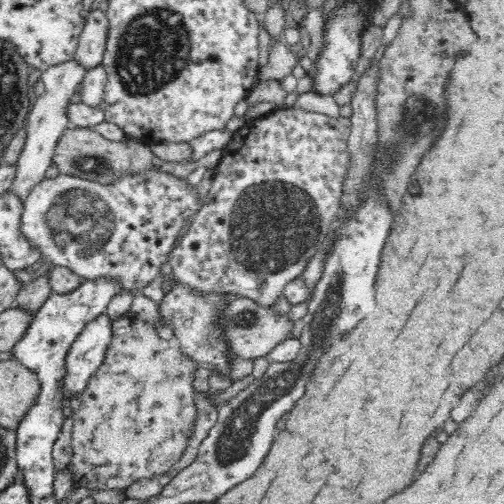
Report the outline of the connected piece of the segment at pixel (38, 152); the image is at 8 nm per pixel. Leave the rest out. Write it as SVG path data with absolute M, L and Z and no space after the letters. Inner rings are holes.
M76 58L60 62L60 64L54 64L54 66L50 66L48 70L42 72L42 82L46 86L46 92L36 98L36 102L34 102L34 106L30 110L28 128L26 128L28 138L26 138L26 146L24 146L24 150L20 154L20 160L16 162L18 164L18 174L16 174L18 178L12 184L12 190L22 200L26 200L26 196L32 190L34 184L38 184L42 178L46 178L46 170L54 162L54 154L56 154L56 146L60 144L60 138L64 136L64 132L68 128L72 128L66 112L68 112L68 106L70 106L70 98L76 94L76 90L84 82L86 72L88 72L86 66L80 64Z

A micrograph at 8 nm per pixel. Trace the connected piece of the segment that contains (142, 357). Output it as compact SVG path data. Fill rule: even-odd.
M126 312L116 320L110 318L112 340L106 348L104 362L90 380L86 392L80 396L80 408L72 414L72 464L70 472L74 484L88 490L128 490L138 480L152 480L156 476L164 476L172 470L172 466L184 456L188 448L188 440L192 438L196 426L196 376L198 370L194 362L190 362L178 350L174 340L162 340L156 328L144 320L138 320L134 312Z

